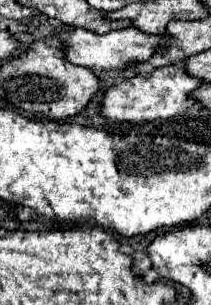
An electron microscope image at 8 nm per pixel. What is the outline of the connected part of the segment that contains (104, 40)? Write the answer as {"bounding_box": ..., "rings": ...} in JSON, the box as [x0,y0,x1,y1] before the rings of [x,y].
{"bounding_box":[59,26,165,70],"rings":[[[131,26],[125,30],[111,30],[107,34],[95,34],[83,28],[73,28],[73,34],[69,34],[69,28],[65,28],[59,38],[67,44],[67,60],[77,66],[99,66],[103,70],[123,70],[133,64],[141,64],[153,56],[157,46],[165,42],[165,34],[147,34],[139,28]]]}

